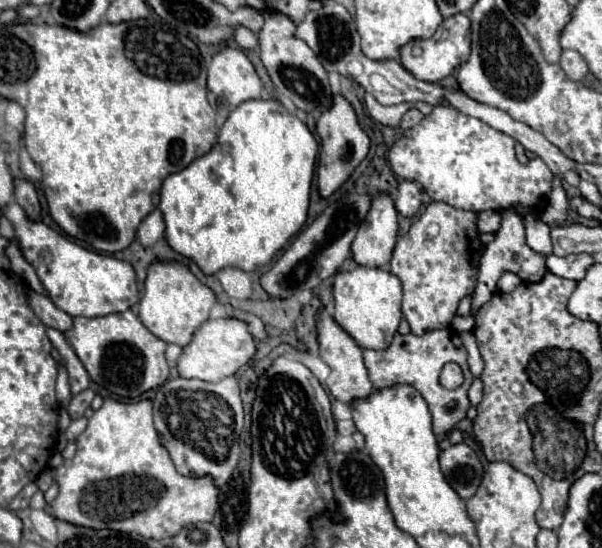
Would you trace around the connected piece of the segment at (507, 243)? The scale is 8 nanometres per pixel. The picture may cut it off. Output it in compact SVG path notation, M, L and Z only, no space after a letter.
M512 205L510 209L504 209L502 211L502 225L500 229L496 231L496 237L492 243L486 245L486 251L480 259L480 273L478 273L478 285L476 285L476 291L472 297L482 297L482 305L486 301L490 301L490 297L496 293L496 283L498 279L506 273L506 271L512 271L516 273L524 283L528 281L540 281L546 273L546 265L544 265L544 257L534 253L534 275L532 273L526 273L526 259L532 255L532 251L528 251L530 247L526 245L526 237L524 237L524 225L522 225L522 215L518 213L518 205Z

